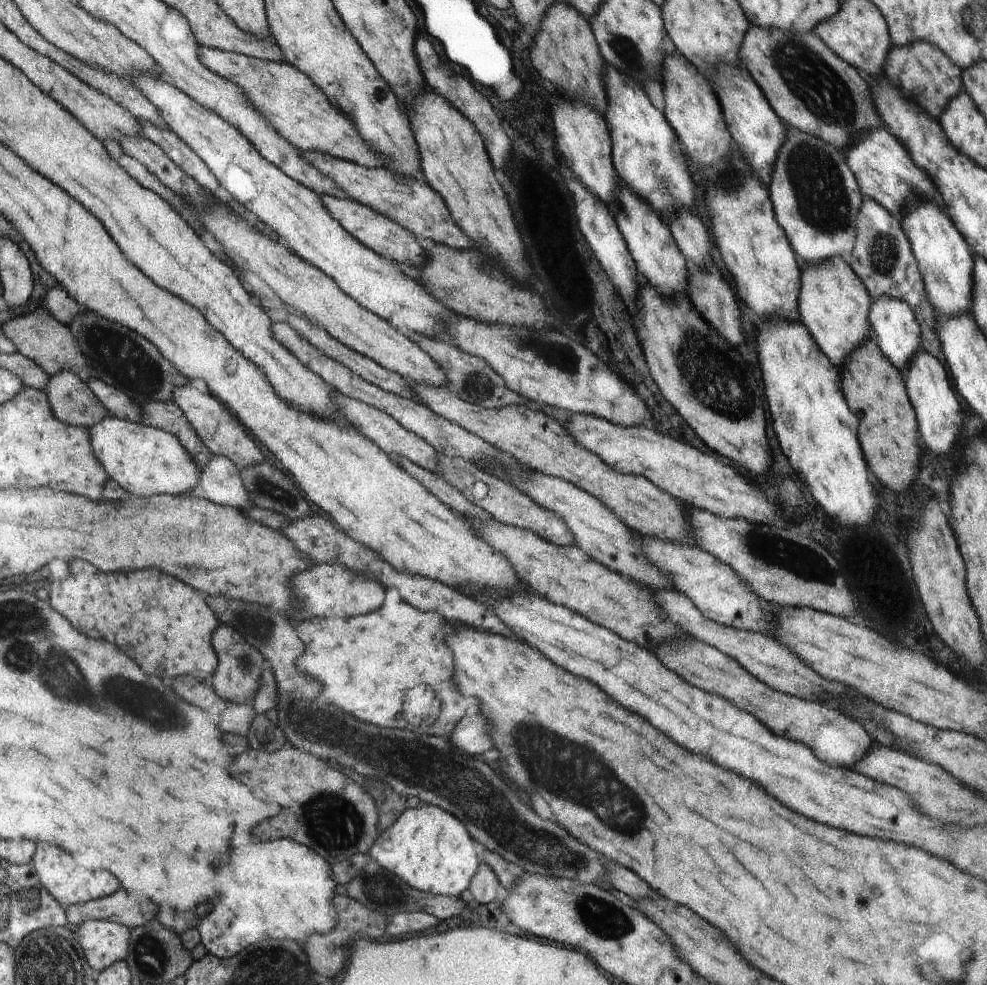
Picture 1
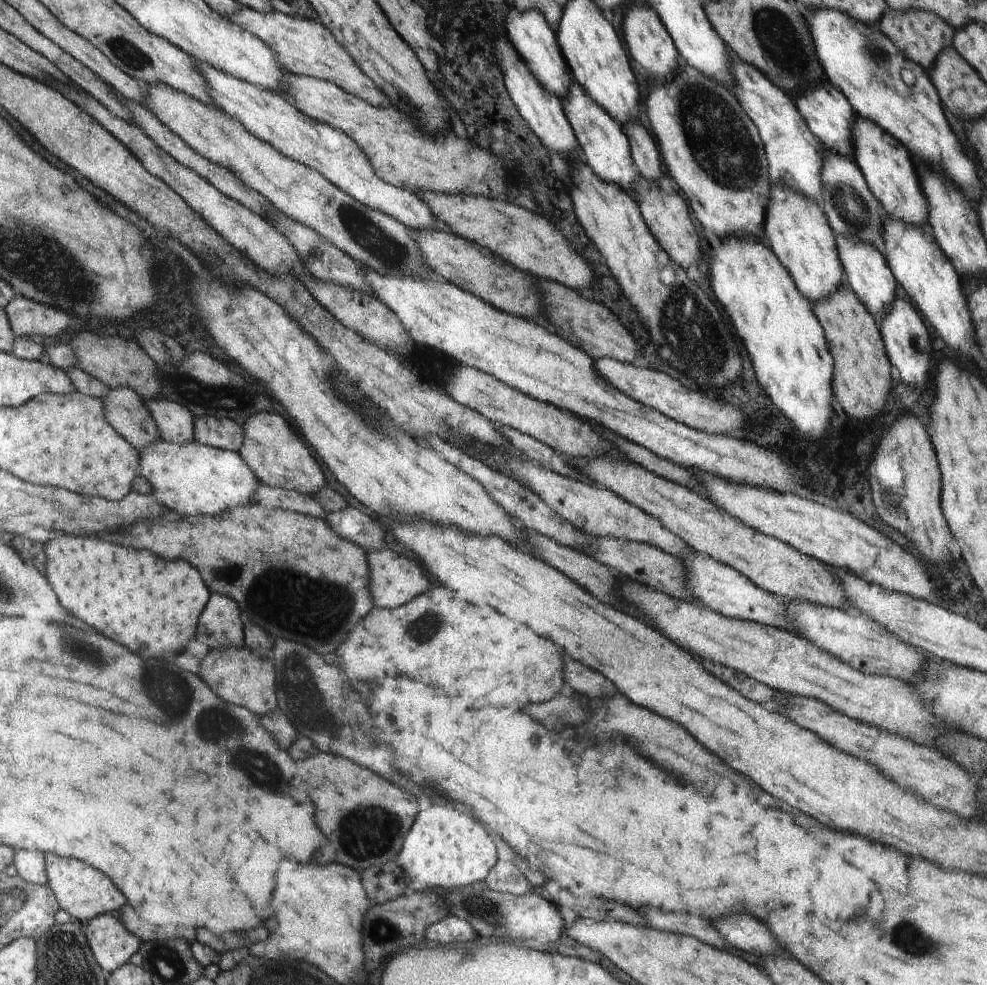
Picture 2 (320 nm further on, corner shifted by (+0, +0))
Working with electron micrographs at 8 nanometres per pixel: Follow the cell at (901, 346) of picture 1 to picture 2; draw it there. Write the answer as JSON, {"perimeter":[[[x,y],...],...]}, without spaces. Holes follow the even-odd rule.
{"perimeter":[[[843,234],[838,236],[839,259],[843,263],[846,282],[855,290],[857,296],[869,312],[876,313],[883,317],[883,312],[891,306],[896,298],[897,280],[890,266],[878,246],[865,243],[860,237],[847,237]]]}

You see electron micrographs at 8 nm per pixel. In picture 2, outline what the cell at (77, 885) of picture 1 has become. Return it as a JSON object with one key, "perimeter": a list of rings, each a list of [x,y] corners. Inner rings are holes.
{"perimeter":[[[46,854],[45,871],[47,884],[55,892],[55,896],[59,897],[60,908],[72,918],[77,918],[81,925],[90,922],[102,912],[116,915],[116,910],[120,910],[126,904],[127,898],[124,898],[120,890],[116,890],[112,880],[86,862],[60,858],[56,854]]]}

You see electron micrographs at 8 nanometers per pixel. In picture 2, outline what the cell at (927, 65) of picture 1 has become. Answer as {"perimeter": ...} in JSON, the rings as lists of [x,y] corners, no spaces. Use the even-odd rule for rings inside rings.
{"perimeter":[[[888,8],[886,14],[879,20],[879,27],[885,35],[888,35],[892,42],[909,59],[924,68],[932,68],[938,62],[938,56],[942,54],[944,47],[950,47],[954,43],[955,29],[946,21],[942,20],[936,13],[920,9],[908,9],[899,11]]]}

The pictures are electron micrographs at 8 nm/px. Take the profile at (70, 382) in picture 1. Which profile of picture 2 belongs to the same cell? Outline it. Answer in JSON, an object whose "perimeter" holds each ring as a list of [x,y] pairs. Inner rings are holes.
{"perimeter":[[[126,387],[111,389],[102,400],[108,422],[140,452],[162,439],[144,398],[134,390]]]}

